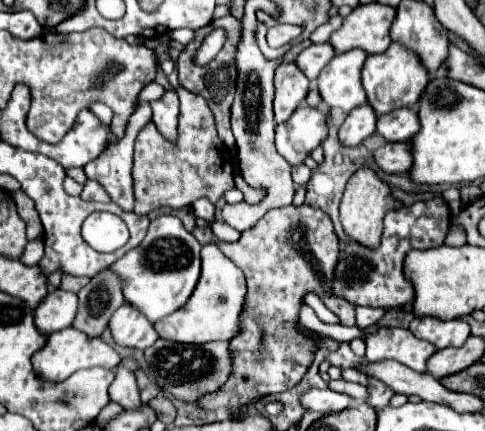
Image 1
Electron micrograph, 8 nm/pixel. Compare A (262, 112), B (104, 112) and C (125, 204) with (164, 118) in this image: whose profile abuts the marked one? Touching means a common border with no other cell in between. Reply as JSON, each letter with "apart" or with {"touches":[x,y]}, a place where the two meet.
{"A":"apart","B":"apart","C":{"touches":[151,110]}}

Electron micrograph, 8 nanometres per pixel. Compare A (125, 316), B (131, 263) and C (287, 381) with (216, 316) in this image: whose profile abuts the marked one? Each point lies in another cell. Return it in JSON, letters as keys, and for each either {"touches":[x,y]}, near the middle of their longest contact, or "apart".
{"A":{"touches":[156,330]},"B":{"touches":[191,293]},"C":{"touches":[244,279]}}

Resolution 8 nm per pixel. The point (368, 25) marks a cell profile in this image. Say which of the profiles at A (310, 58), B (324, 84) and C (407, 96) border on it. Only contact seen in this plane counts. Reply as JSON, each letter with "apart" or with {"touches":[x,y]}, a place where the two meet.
{"A":{"touches":[333,47]},"B":{"touches":[354,47]},"C":{"touches":[381,52]}}

